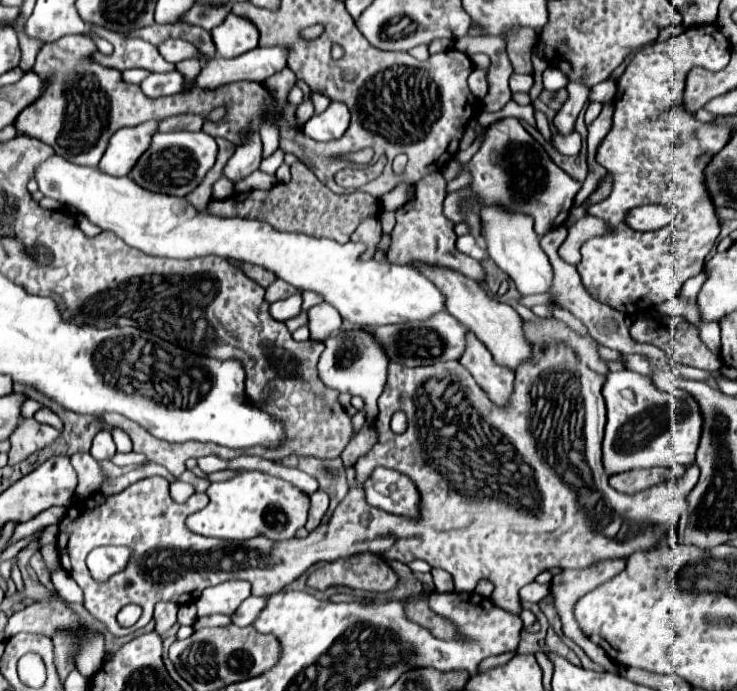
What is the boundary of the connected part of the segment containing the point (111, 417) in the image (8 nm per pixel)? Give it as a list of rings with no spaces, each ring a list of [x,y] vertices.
[[[107,414],[105,422],[127,432],[133,442],[133,448],[139,448],[139,452],[145,454],[151,462],[165,466],[173,476],[181,476],[181,472],[185,470],[187,458],[199,458],[199,456],[209,456],[209,454],[215,454],[221,458],[239,456],[233,450],[223,450],[223,446],[211,446],[211,444],[203,444],[203,442],[183,442],[183,444],[163,442],[163,440],[147,434],[147,430],[143,430],[141,426],[137,426],[135,422],[131,422],[119,414]]]

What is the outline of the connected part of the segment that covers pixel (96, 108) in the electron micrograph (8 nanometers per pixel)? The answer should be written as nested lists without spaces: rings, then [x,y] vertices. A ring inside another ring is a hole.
[[[63,36],[55,42],[47,42],[39,50],[33,70],[37,74],[45,74],[45,78],[55,74],[55,80],[47,88],[47,94],[43,94],[43,98],[27,106],[15,120],[15,128],[19,134],[37,138],[49,144],[59,156],[83,166],[99,164],[109,138],[119,128],[139,126],[149,120],[161,120],[177,114],[199,114],[205,118],[207,134],[211,134],[213,138],[221,136],[225,140],[231,140],[233,144],[239,144],[241,140],[239,132],[253,128],[253,120],[263,118],[263,112],[271,102],[263,84],[257,82],[235,82],[231,86],[221,86],[215,90],[191,88],[175,96],[151,100],[141,92],[139,86],[125,84],[121,80],[119,70],[103,68],[91,62],[89,54],[93,54],[95,50],[97,48],[91,42],[91,38],[83,36]],[[219,106],[223,106],[227,114],[221,122],[211,122],[209,114]]]

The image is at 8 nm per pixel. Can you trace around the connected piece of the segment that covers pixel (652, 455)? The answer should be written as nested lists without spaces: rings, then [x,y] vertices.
[[[609,370],[603,382],[603,398],[607,406],[603,464],[609,476],[633,468],[689,466],[695,462],[703,432],[703,416],[699,402],[691,398],[689,392],[681,392],[677,398],[659,390],[649,376],[629,370]]]

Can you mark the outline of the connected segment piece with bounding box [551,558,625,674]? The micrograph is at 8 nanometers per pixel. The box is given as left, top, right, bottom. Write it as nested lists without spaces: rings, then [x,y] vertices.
[[[615,558],[615,560],[599,560],[599,562],[595,562],[595,564],[591,564],[591,566],[583,568],[583,570],[571,570],[571,568],[561,570],[561,572],[555,574],[553,580],[551,580],[551,596],[553,596],[553,604],[555,604],[557,612],[559,612],[559,618],[561,618],[561,622],[563,622],[563,634],[565,634],[567,638],[571,638],[571,640],[573,640],[573,642],[575,642],[575,644],[577,644],[577,646],[579,646],[579,648],[581,648],[581,650],[595,662],[595,664],[599,664],[603,670],[613,672],[613,674],[619,672],[617,666],[607,658],[605,650],[603,650],[601,646],[593,644],[593,642],[587,638],[587,634],[579,628],[573,610],[575,610],[575,602],[577,602],[581,596],[585,596],[589,590],[593,590],[593,588],[599,586],[601,582],[613,578],[613,576],[619,574],[623,568],[625,568],[625,560],[623,560],[623,558]]]

